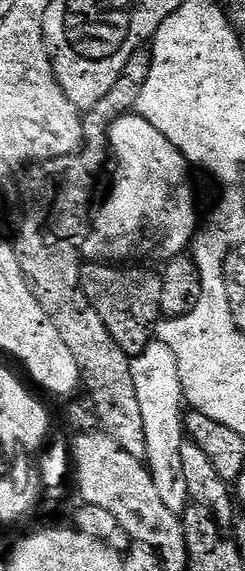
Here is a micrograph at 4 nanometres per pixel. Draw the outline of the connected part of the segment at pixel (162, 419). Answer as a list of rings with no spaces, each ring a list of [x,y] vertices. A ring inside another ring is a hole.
[[[154,339],[150,344],[147,345],[145,351],[131,360],[130,365],[132,378],[134,379],[134,392],[138,394],[138,403],[142,406],[142,427],[144,430],[146,430],[146,464],[148,467],[148,473],[154,479],[154,487],[157,489],[160,498],[162,498],[162,503],[166,503],[166,507],[170,507],[170,511],[174,511],[178,515],[183,514],[184,508],[190,503],[190,498],[187,489],[185,472],[182,467],[182,445],[186,440],[186,430],[184,427],[184,418],[186,413],[184,409],[183,411],[180,410],[180,405],[182,407],[185,404],[185,399],[183,395],[181,379],[178,378],[177,359],[175,358],[170,347],[166,347],[165,344]]]

